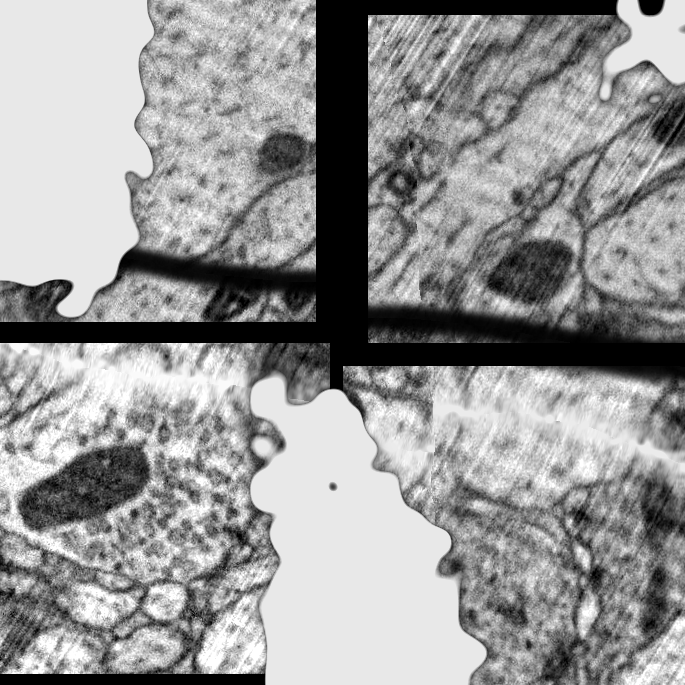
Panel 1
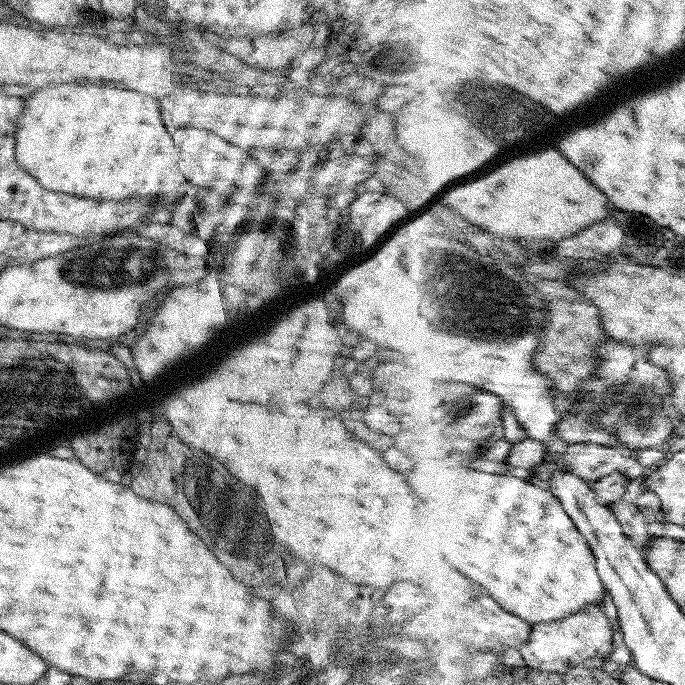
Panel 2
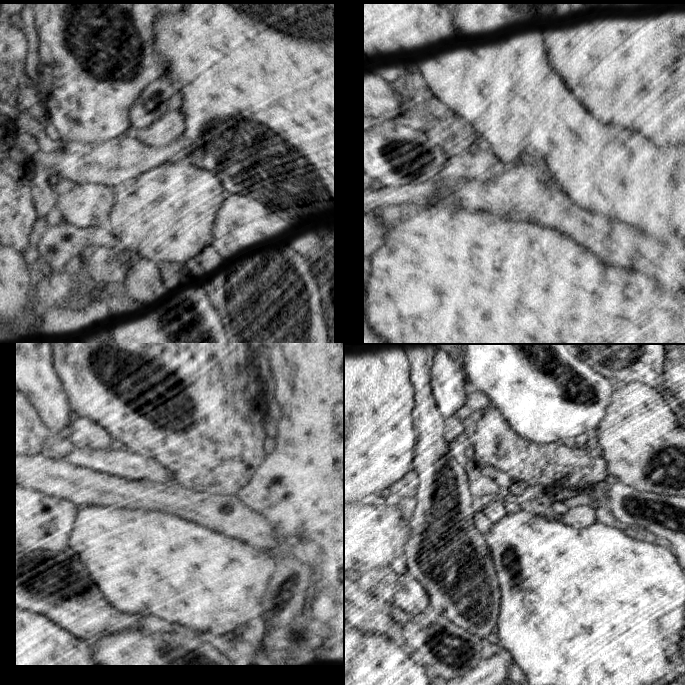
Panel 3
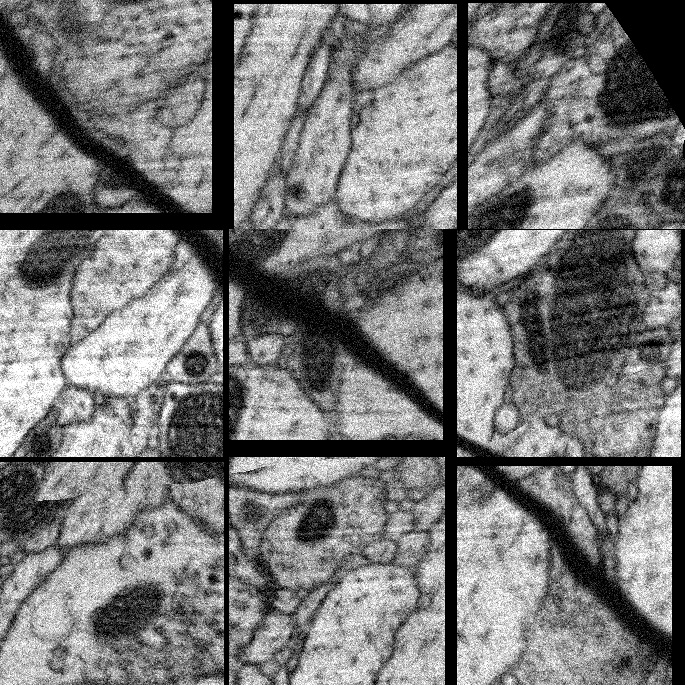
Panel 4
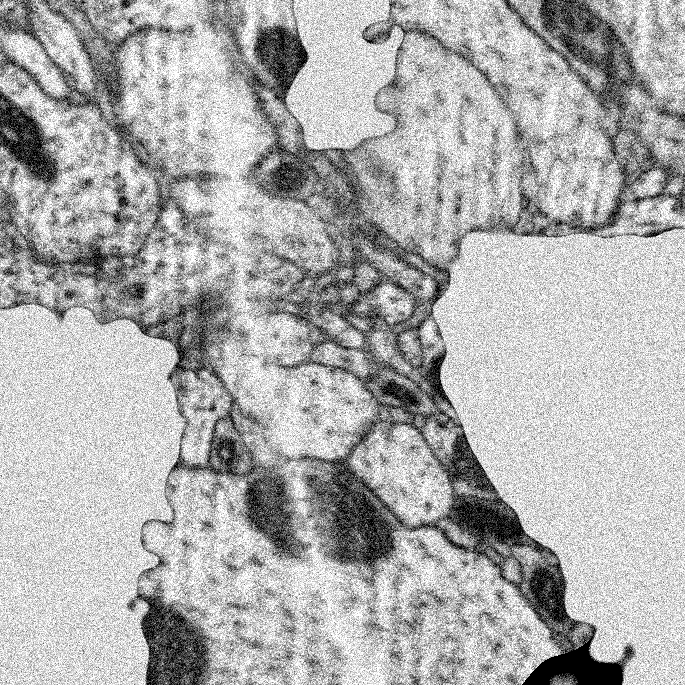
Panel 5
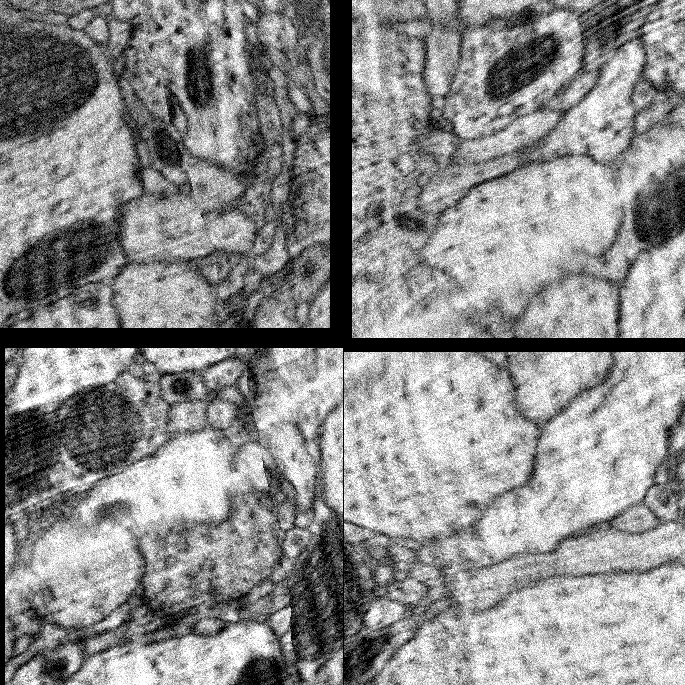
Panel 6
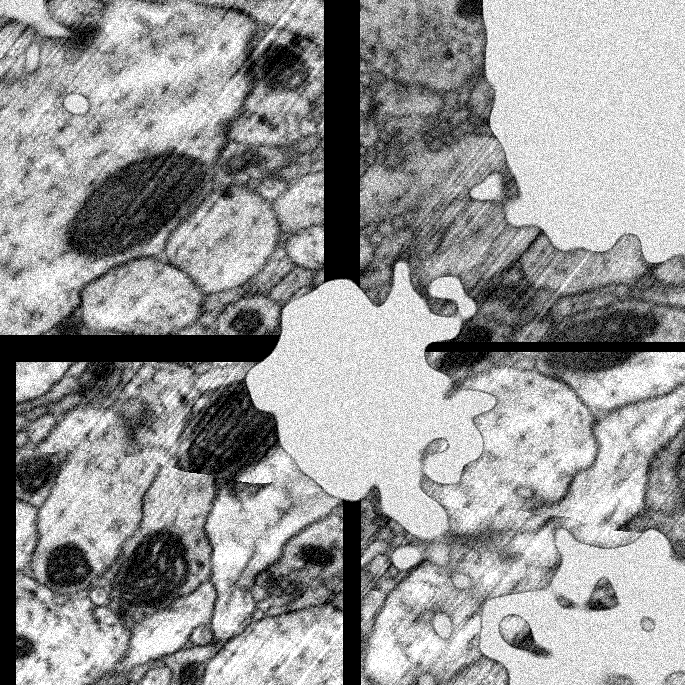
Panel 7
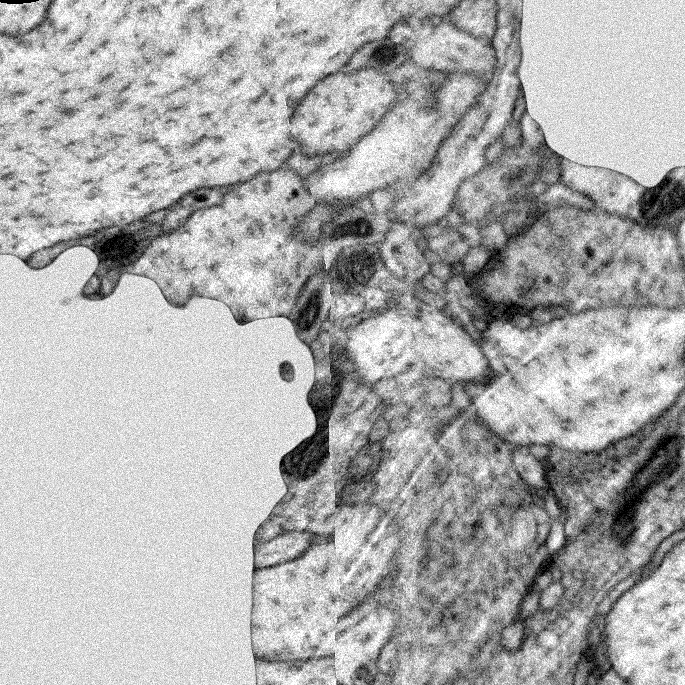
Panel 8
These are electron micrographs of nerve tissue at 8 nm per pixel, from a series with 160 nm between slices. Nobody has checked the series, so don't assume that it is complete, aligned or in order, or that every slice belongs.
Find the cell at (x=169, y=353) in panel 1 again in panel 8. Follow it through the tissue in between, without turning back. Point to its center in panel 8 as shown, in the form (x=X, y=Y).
(x=245, y=255)

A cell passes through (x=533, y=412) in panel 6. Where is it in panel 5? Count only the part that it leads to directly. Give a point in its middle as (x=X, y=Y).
(x=294, y=41)

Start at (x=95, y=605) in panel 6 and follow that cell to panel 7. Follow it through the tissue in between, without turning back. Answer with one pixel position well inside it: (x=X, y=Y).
(x=170, y=556)

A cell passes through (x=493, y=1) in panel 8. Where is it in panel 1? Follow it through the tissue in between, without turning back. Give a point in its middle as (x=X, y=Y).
(x=501, y=107)

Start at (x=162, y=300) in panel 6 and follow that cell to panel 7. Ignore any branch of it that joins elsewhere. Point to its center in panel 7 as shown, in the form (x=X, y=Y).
(x=231, y=235)

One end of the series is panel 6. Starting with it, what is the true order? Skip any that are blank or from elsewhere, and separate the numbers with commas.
6, 3, 5, 7, 2, 4, 1, 8

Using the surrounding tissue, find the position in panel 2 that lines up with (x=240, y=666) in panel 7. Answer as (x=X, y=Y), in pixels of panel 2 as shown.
(x=563, y=530)

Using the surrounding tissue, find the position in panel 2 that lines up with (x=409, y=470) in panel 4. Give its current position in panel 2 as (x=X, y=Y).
(x=327, y=369)

